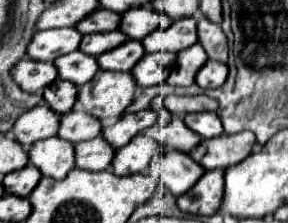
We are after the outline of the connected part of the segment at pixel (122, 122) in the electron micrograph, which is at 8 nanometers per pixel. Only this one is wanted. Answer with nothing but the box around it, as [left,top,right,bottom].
[104,110,160,148]

